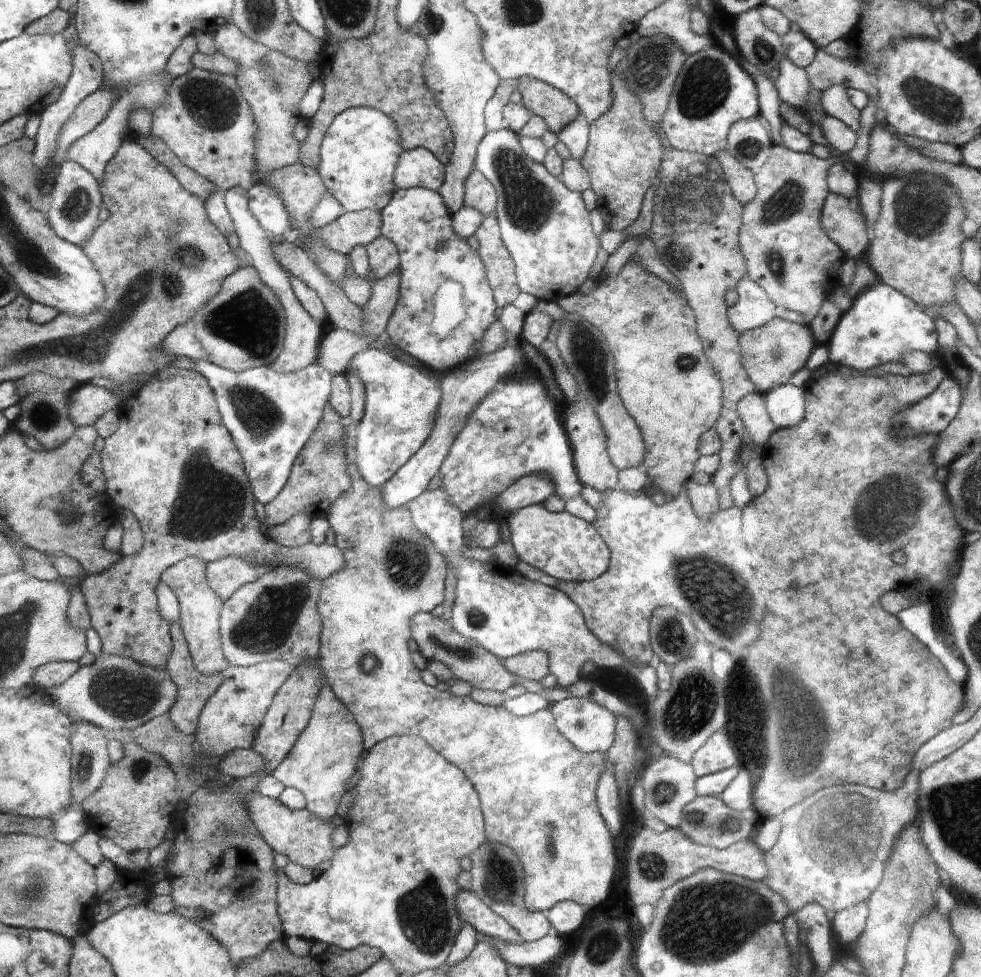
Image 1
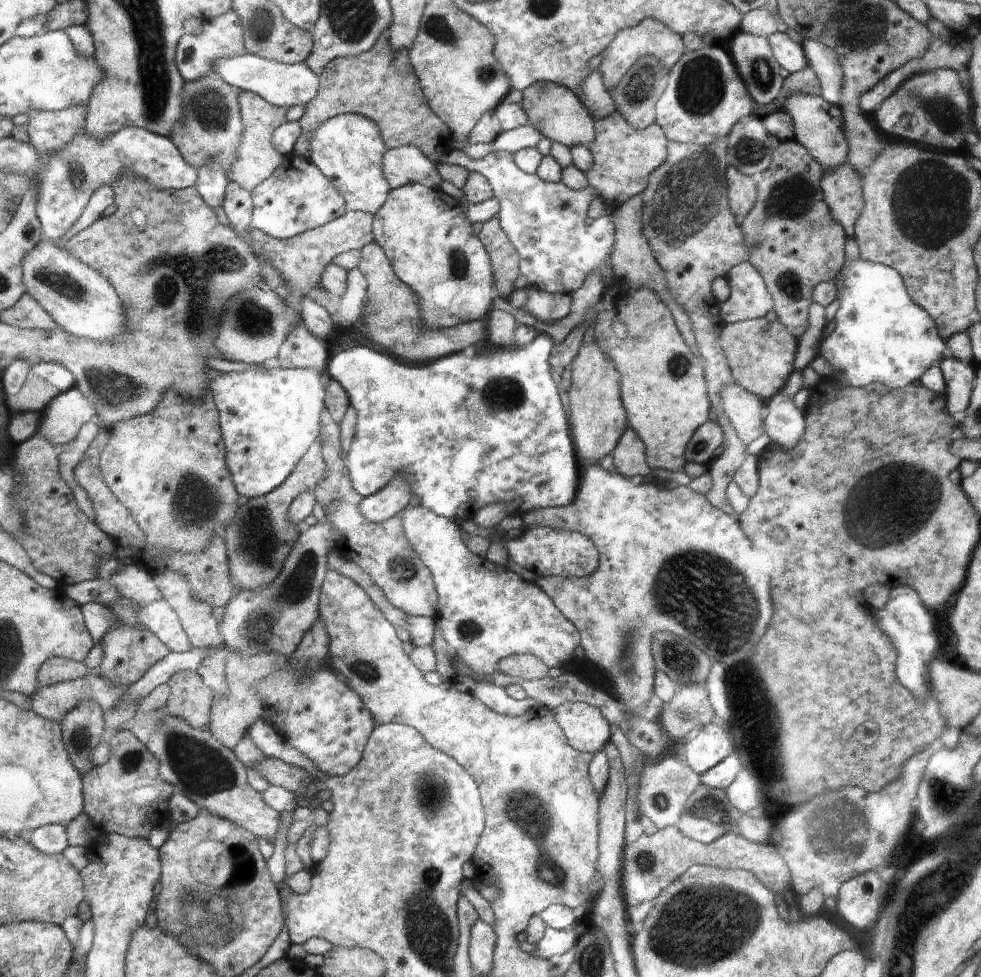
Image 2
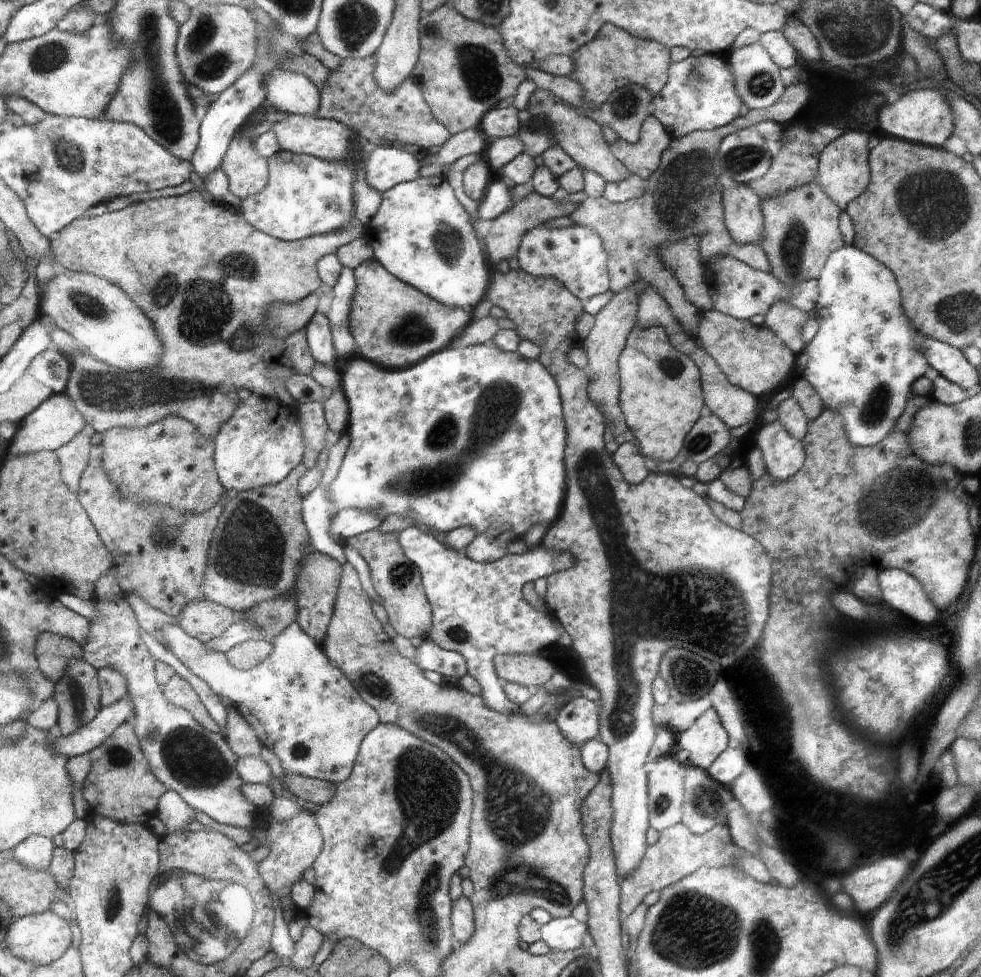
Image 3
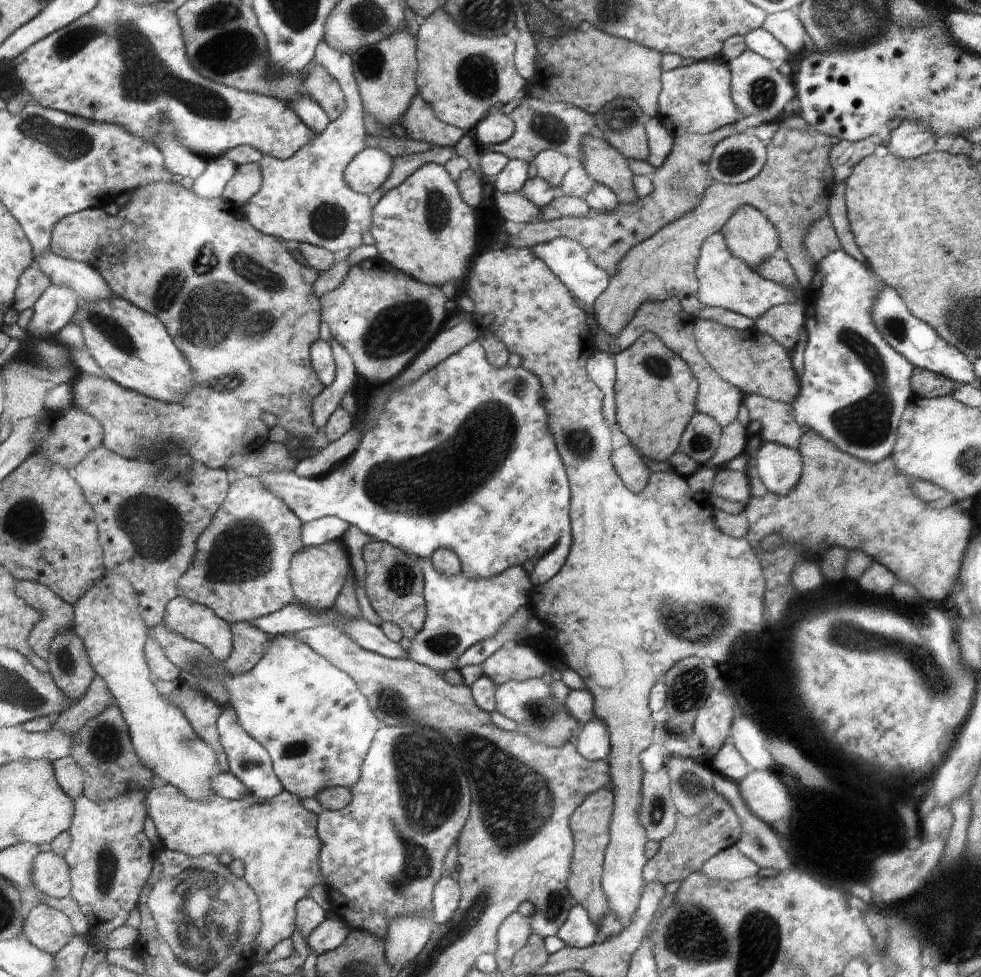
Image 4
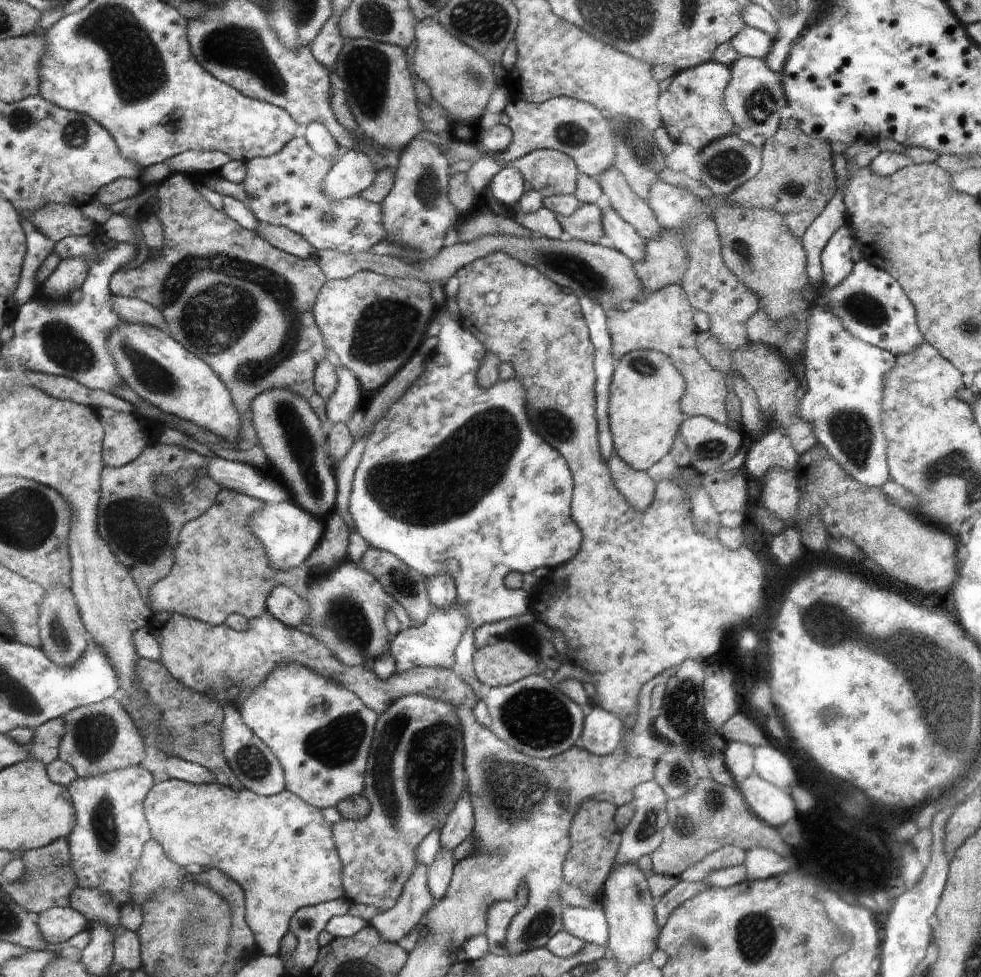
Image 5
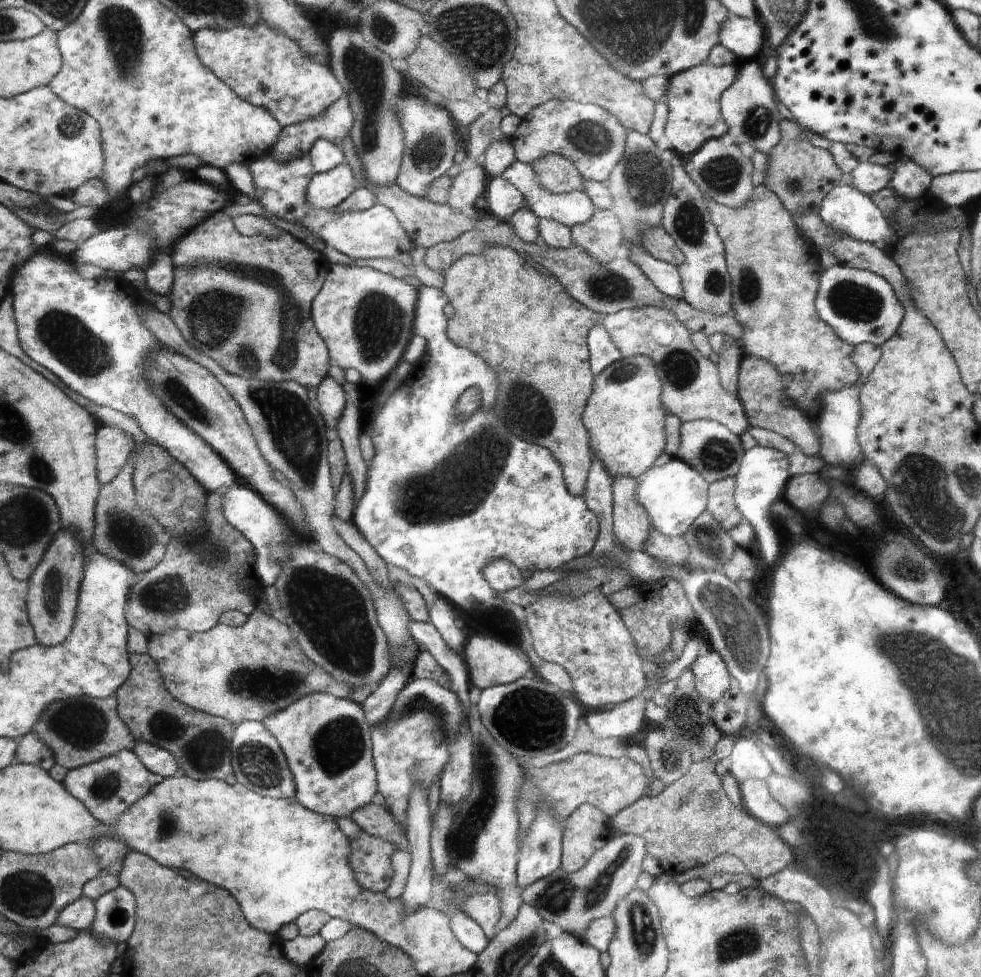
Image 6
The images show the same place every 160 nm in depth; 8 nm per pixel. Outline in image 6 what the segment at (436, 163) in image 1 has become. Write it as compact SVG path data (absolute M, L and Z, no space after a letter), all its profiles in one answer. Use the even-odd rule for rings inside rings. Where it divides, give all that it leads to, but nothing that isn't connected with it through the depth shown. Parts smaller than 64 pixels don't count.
M340 163L323 173L314 173L306 189L313 209L335 209L358 188L358 174L348 163Z

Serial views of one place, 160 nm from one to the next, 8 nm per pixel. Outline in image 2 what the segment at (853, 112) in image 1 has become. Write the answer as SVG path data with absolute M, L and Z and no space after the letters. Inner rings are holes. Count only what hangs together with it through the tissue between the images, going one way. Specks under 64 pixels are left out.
M803 40L801 44L807 66L814 70L821 88L821 96L832 105L838 105L843 86L843 70L838 54L818 40Z

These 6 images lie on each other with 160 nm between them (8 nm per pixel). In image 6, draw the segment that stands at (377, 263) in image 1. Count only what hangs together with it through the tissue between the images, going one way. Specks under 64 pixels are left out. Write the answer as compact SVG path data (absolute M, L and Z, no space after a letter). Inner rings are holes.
M332 263L328 278L320 287L311 304L311 317L316 330L326 343L332 364L343 369L356 368L361 374L361 387L376 388L378 382L392 372L402 358L414 328L414 310L417 310L418 284L409 279L399 279L392 274L372 270L370 267Z

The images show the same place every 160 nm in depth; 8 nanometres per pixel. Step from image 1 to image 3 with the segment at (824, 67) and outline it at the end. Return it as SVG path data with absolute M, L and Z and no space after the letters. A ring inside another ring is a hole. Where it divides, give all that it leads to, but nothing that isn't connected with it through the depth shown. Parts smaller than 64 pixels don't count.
M795 81L780 99L765 109L746 110L738 120L720 127L718 130L694 131L683 137L676 137L661 155L661 164L646 180L646 187L638 198L623 203L614 203L607 198L586 199L569 216L576 224L591 228L597 232L609 249L609 274L612 276L612 290L621 293L630 285L645 281L652 285L670 304L673 313L690 337L698 342L697 330L704 311L698 310L685 295L681 281L675 272L665 263L661 255L663 245L685 241L692 235L699 238L700 260L705 265L715 255L730 255L744 261L761 271L770 270L769 260L763 248L756 243L735 241L725 225L722 185L718 180L721 163L718 149L726 136L746 127L756 126L762 121L774 121L781 126L797 118L802 108L808 105L810 87L804 82Z

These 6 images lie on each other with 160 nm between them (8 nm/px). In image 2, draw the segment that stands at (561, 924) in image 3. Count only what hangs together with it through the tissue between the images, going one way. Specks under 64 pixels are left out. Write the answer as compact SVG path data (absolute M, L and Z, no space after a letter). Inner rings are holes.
M576 923L575 926L567 930L557 930L548 926L544 930L542 939L537 943L536 950L532 953L544 960L565 954L577 944L583 931L584 928L580 923Z

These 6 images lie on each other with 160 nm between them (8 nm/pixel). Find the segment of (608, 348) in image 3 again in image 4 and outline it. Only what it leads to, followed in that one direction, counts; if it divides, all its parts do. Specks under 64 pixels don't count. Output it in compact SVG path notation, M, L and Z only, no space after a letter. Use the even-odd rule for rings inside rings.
M793 114L780 120L778 130L773 134L767 145L767 161L762 170L746 182L729 185L726 183L712 182L701 203L686 216L674 221L672 224L661 228L649 239L643 240L632 248L621 260L616 273L609 277L609 288L596 300L594 316L599 328L608 333L609 337L617 337L632 322L634 315L646 302L663 301L670 297L676 297L681 301L683 309L688 314L698 316L704 305L698 300L697 292L700 290L700 281L697 277L697 260L700 258L702 246L710 235L720 232L721 228L729 222L730 218L742 208L750 205L765 213L772 223L777 227L780 234L780 252L792 266L797 281L804 288L813 282L816 277L816 268L813 258L805 248L806 236L813 224L821 219L821 216L828 215L826 212L826 194L832 192L834 186L833 165L830 162L830 152L838 138L831 138L827 134L812 130L804 132L804 142L798 144L798 118L800 114Z

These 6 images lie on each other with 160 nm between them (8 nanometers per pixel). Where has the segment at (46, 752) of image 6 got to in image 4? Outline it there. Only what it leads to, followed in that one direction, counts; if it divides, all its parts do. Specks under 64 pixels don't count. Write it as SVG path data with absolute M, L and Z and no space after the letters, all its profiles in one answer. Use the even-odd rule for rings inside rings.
M96 677L85 699L82 699L80 703L69 709L66 708L61 714L56 715L54 727L65 731L78 731L89 720L102 714L110 705L116 704L109 692L109 685L106 684L104 679Z

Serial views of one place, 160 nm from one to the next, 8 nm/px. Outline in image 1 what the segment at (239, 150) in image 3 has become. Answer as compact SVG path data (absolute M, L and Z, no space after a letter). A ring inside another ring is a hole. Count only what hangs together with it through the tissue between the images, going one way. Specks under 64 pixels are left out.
M232 22L214 28L212 35L217 52L238 63L235 77L258 126L257 168L260 176L263 178L270 164L279 168L298 162L300 142L293 137L293 130L303 117L299 102L317 77L316 72L311 65L252 40Z

